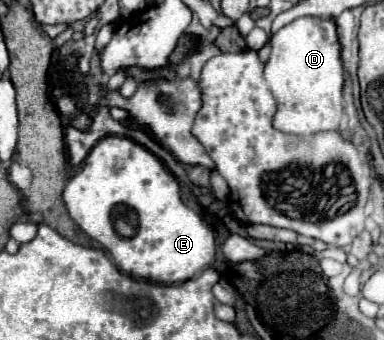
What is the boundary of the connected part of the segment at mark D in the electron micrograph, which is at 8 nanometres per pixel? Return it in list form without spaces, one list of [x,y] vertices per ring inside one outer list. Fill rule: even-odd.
[[[301,17],[293,23],[281,27],[271,37],[271,57],[265,63],[265,79],[269,89],[277,99],[277,113],[273,119],[275,129],[293,135],[311,135],[317,131],[337,131],[341,117],[343,117],[343,59],[341,59],[341,43],[337,35],[337,25],[333,19],[319,19],[319,17]]]

